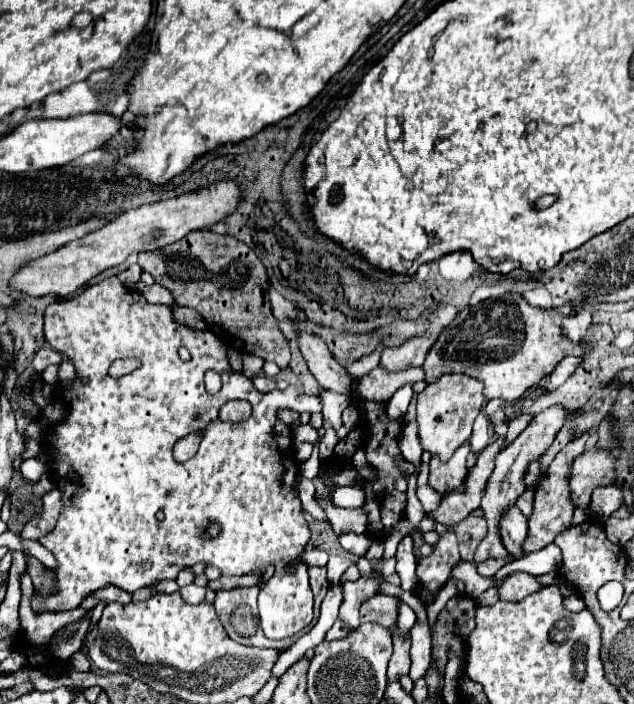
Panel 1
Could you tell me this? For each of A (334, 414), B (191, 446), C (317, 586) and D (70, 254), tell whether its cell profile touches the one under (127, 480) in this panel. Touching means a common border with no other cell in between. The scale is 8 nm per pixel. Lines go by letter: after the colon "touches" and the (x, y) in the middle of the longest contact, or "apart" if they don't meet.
A: touches (322, 403)
B: touches (194, 454)
C: touches (312, 597)
D: touches (71, 295)

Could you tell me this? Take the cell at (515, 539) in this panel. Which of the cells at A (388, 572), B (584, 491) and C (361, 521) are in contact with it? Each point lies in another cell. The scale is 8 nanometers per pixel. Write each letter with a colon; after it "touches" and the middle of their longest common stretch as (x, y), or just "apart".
A: apart
B: apart
C: apart

